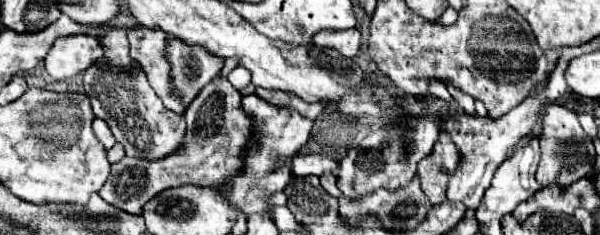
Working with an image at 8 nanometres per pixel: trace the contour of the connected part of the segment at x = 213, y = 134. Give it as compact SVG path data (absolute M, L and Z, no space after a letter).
M222 75L214 77L200 95L188 105L184 113L188 131L184 151L170 155L168 159L146 161L146 159L130 159L124 157L112 165L112 173L98 195L132 215L140 215L144 203L158 195L164 189L180 187L180 185L196 185L220 189L222 185L232 185L234 177L244 171L244 165L236 159L236 151L254 137L254 119L242 109L242 95L238 89L230 85L230 81Z

